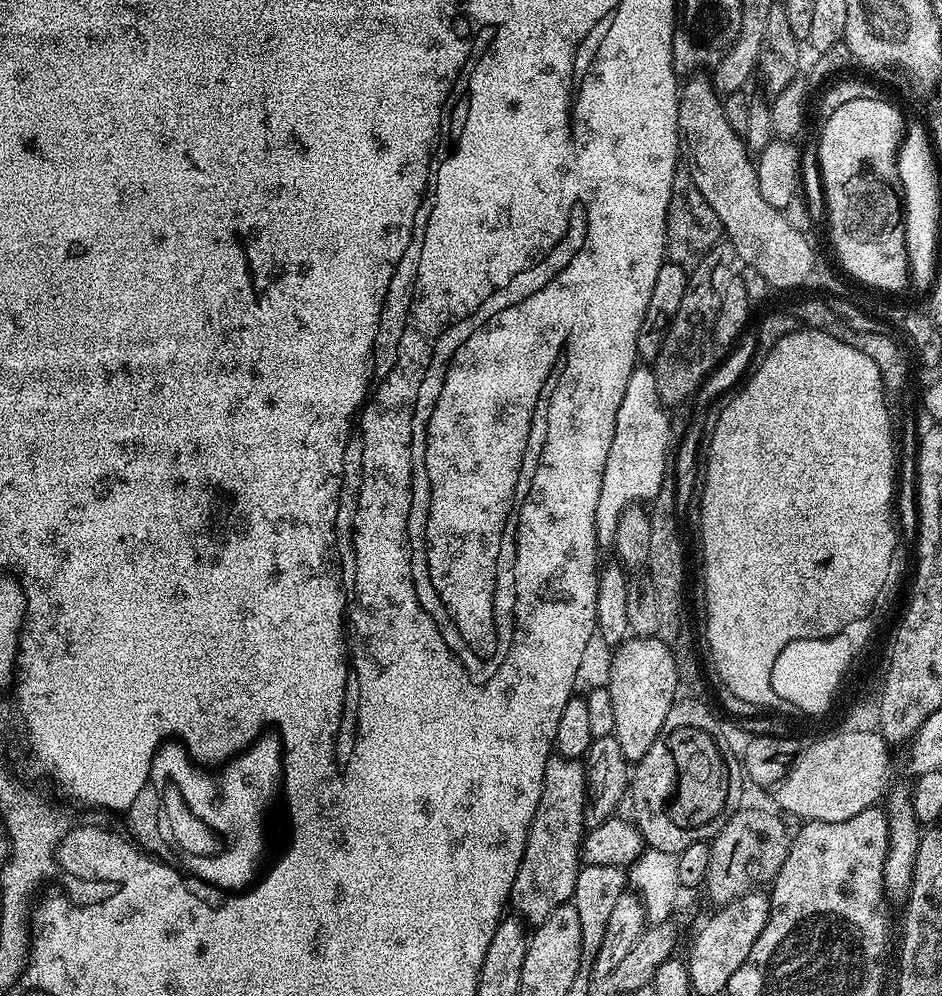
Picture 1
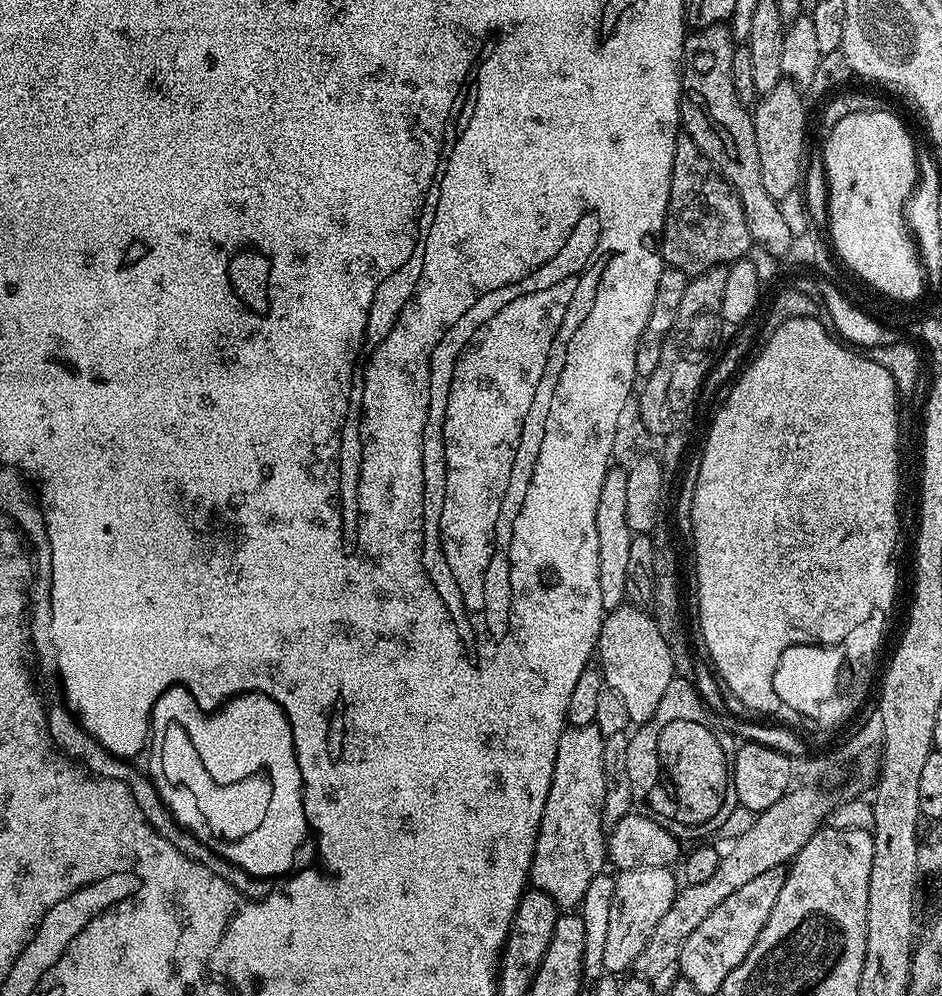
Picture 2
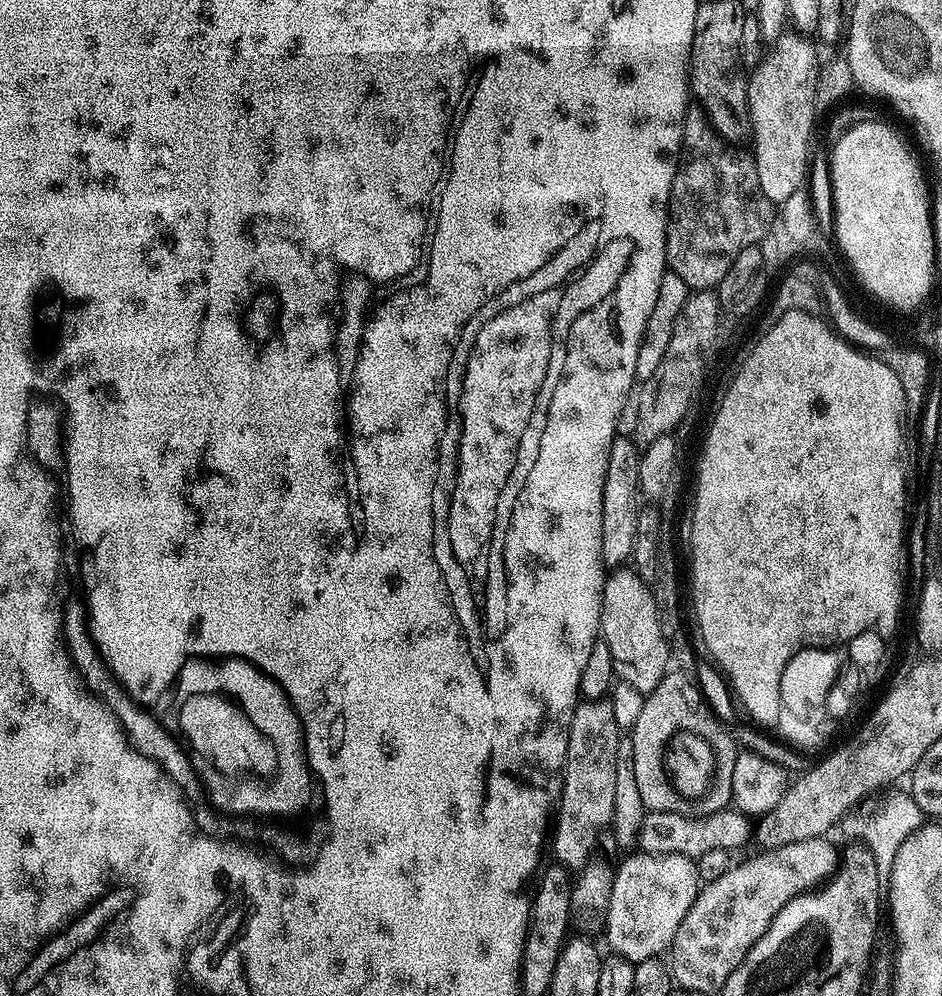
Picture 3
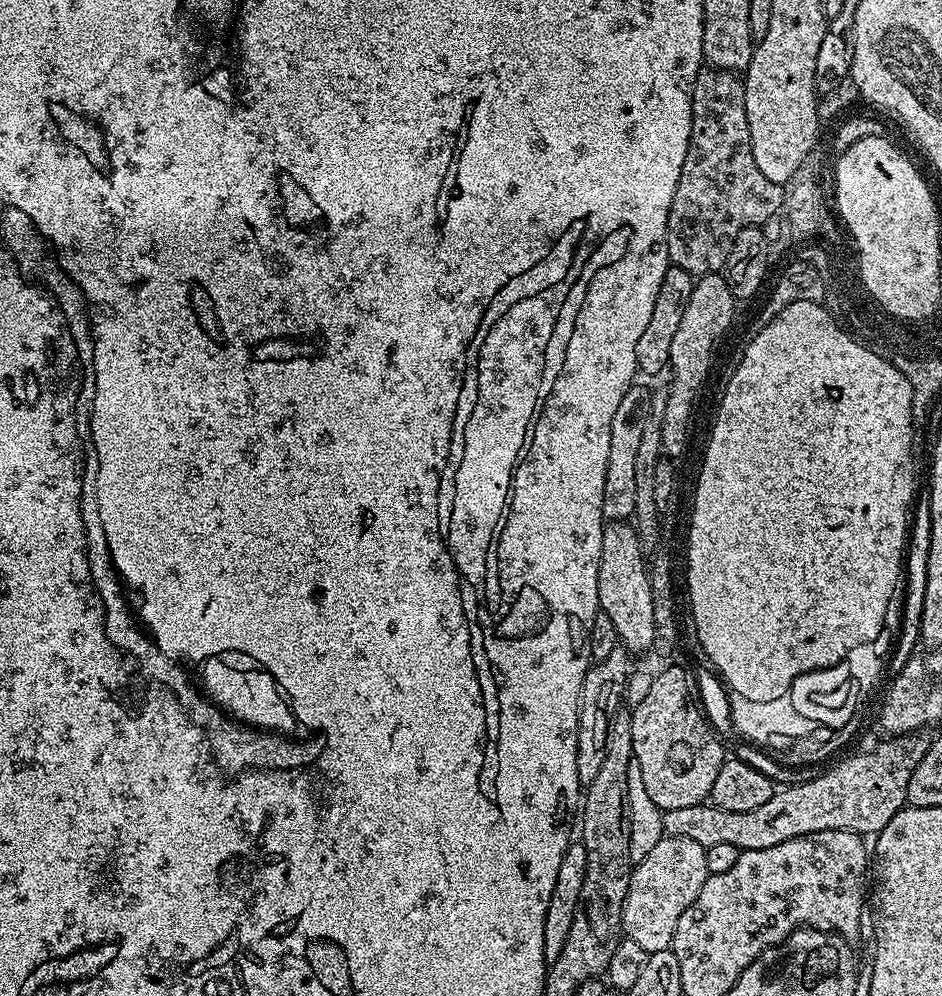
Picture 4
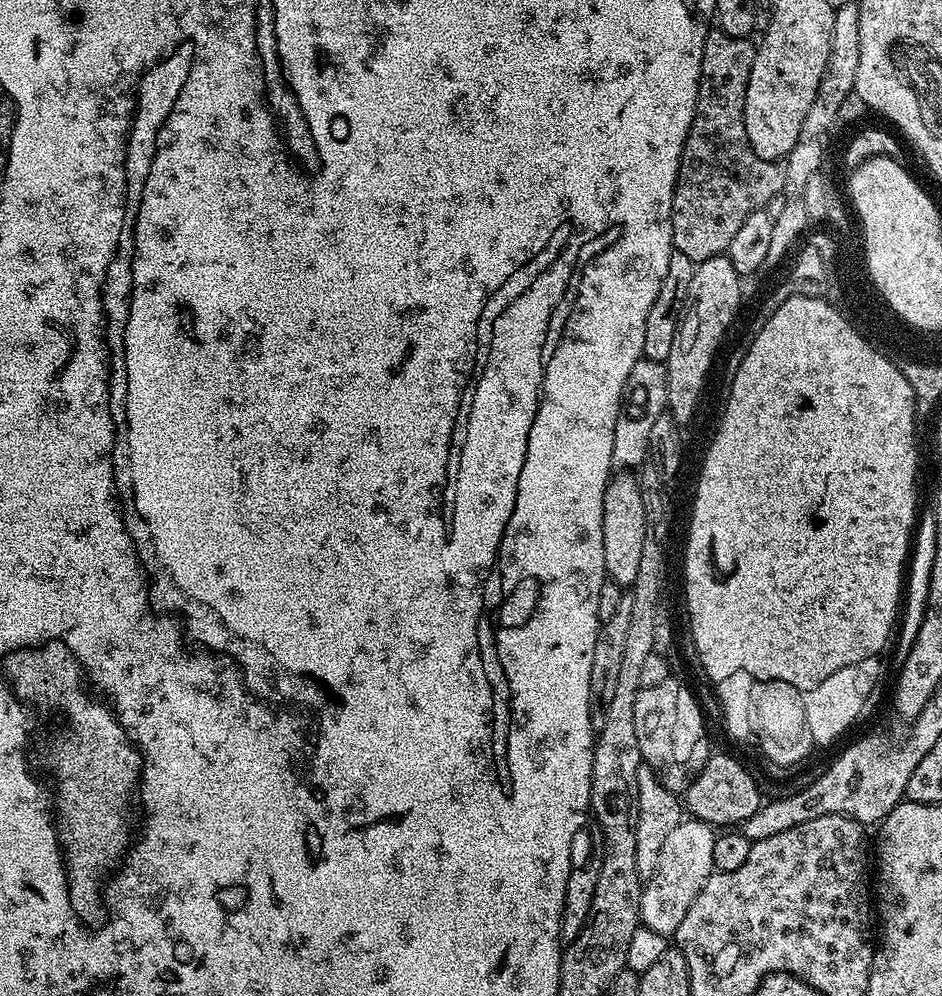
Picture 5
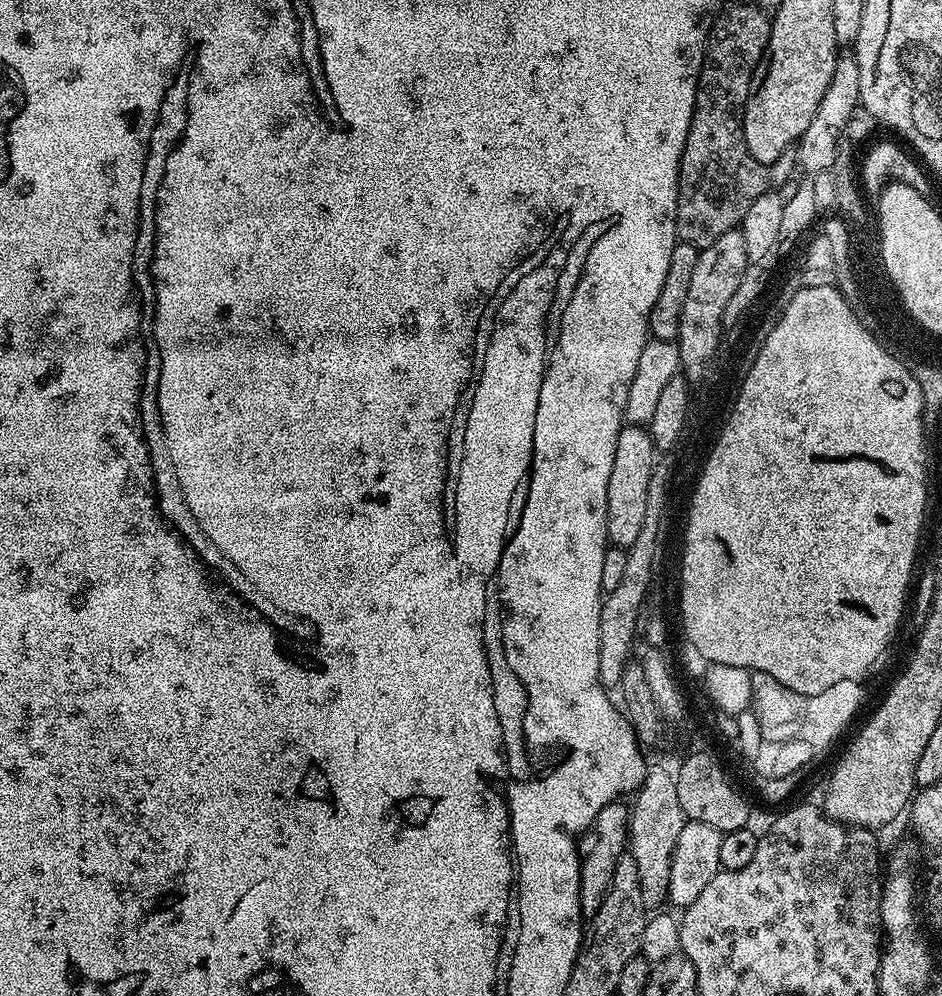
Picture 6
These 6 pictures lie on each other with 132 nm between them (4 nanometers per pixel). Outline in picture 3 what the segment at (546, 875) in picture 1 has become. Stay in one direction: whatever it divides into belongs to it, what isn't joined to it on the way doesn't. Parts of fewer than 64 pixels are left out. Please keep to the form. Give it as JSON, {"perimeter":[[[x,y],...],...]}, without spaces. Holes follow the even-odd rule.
{"perimeter":[[[581,699],[570,722],[570,738],[564,763],[564,781],[560,799],[554,809],[554,831],[550,848],[556,851],[555,859],[569,870],[579,870],[593,859],[600,835],[612,823],[614,814],[614,774],[622,730],[614,722],[611,699]]]}

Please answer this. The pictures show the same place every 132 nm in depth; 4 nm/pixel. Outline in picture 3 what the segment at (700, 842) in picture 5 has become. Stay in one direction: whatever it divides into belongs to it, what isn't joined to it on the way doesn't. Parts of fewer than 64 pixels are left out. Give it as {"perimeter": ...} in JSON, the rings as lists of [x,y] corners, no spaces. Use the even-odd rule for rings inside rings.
{"perimeter":[[[639,850],[625,856],[628,857],[616,868],[614,890],[610,894],[606,925],[606,937],[608,936],[608,944],[612,947],[609,949],[615,955],[624,956],[633,962],[663,957],[671,949],[674,934],[678,934],[678,926],[682,926],[682,918],[686,918],[686,910],[690,910],[702,887],[696,861],[693,857],[682,854],[650,854]]]}

